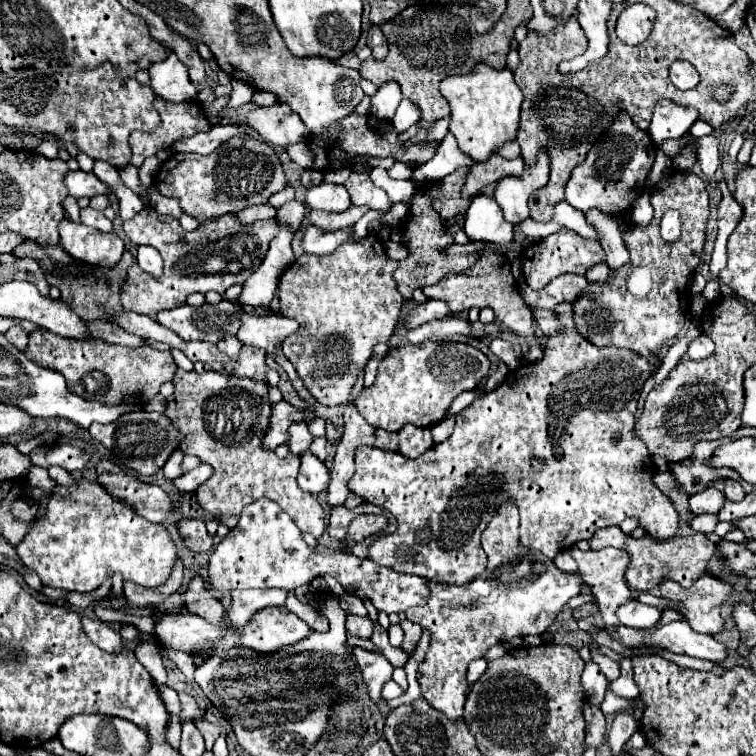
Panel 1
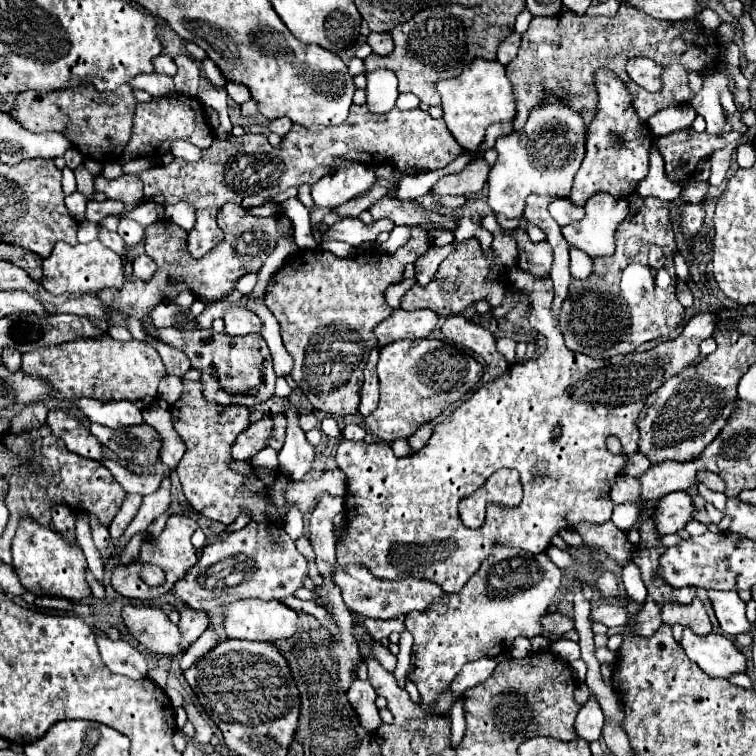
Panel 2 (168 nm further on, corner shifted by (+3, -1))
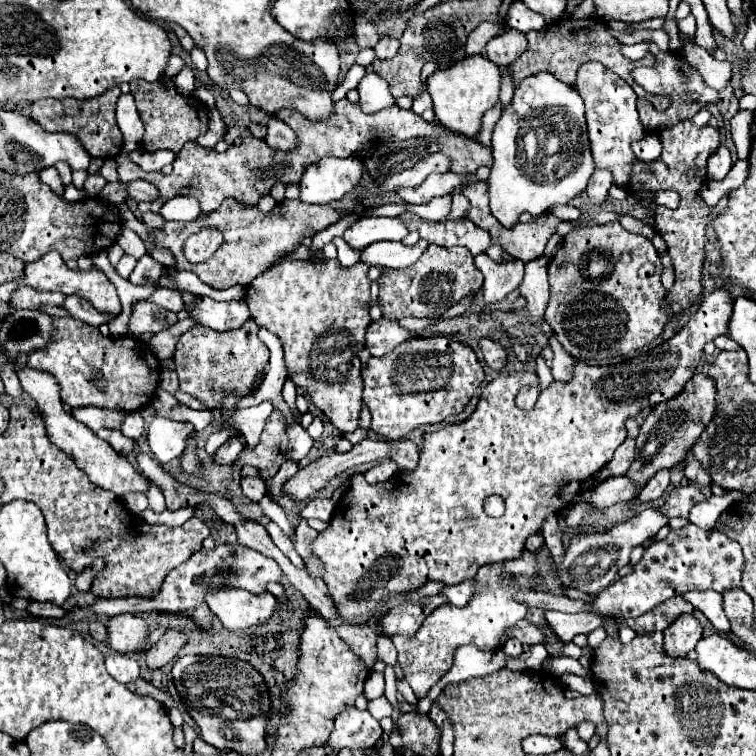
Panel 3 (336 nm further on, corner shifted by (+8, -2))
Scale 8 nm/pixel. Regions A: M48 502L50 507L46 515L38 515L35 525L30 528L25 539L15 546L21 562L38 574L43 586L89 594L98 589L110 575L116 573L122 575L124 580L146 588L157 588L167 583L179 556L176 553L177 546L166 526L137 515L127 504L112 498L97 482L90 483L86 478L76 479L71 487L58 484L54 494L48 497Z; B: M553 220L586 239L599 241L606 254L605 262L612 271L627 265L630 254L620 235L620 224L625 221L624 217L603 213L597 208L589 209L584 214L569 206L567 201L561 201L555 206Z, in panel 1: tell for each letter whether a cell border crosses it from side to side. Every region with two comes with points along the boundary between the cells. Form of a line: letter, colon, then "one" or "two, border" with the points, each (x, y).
A: one
B: two, border (585, 214), (585, 220), (595, 231), (597, 240)

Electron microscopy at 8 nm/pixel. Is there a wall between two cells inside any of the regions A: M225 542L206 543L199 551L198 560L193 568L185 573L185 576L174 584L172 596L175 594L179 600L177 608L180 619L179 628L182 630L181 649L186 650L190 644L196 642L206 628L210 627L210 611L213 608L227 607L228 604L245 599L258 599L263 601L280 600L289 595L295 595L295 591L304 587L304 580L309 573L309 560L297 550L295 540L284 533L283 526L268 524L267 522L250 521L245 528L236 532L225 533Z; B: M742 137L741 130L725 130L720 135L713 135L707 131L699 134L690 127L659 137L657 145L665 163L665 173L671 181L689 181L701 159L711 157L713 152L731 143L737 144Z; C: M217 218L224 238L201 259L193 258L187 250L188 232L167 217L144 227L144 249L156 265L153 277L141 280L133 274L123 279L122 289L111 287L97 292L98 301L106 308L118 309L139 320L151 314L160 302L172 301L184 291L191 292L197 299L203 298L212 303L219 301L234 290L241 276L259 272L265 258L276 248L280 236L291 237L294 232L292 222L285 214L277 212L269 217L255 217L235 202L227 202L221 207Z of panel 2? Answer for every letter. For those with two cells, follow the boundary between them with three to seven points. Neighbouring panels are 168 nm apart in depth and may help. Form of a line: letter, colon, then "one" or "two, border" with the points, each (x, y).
A: two, border (181, 604), (200, 608), (208, 613)
B: one
C: one

